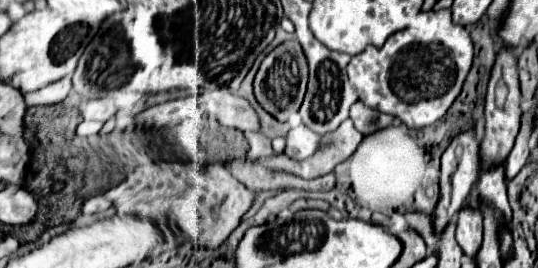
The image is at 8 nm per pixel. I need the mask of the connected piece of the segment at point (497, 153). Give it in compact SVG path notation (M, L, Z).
M502 47L498 57L496 57L492 77L488 83L488 93L486 93L486 107L484 107L486 127L484 127L484 137L480 143L480 165L482 165L482 169L502 165L506 161L506 155L512 151L514 139L516 139L518 129L520 129L520 115L522 115L522 111L520 111L518 67L516 67L512 51L506 51L506 47Z

